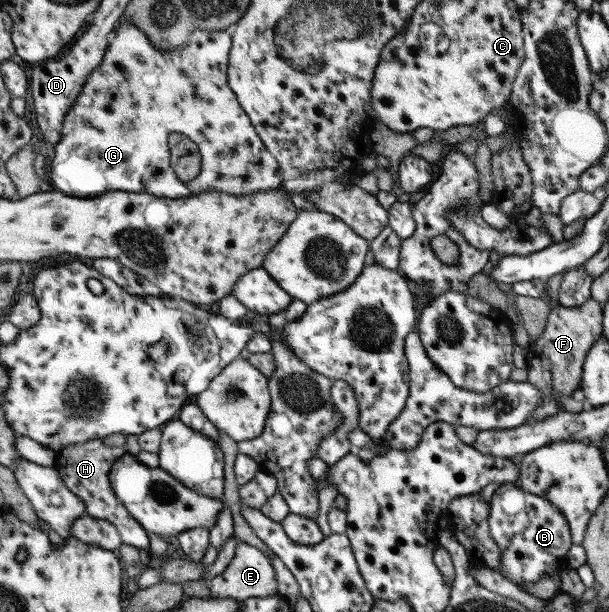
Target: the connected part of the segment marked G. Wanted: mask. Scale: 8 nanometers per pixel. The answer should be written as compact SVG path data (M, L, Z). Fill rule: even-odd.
M129 20L117 25L114 34L110 38L108 47L106 48L103 60L97 69L95 69L84 86L79 90L76 102L72 104L66 120L64 120L62 136L55 144L55 154L52 163L48 166L48 177L55 190L63 192L65 195L78 198L90 198L101 195L108 191L126 191L126 192L148 192L154 194L158 198L184 198L189 195L200 194L200 192L223 192L224 194L231 194L232 196L243 196L243 194L254 194L255 192L264 192L270 189L280 189L283 187L281 170L279 169L278 161L274 155L266 148L263 140L258 136L250 118L244 113L240 107L236 96L233 95L233 90L228 86L228 55L232 49L232 36L231 30L226 31L208 31L208 30L194 30L190 35L190 39L182 49L174 51L162 52L154 49L148 37L142 33L139 28L136 28ZM172 132L180 132L190 136L198 148L202 150L202 172L190 181L182 181L176 178L176 174L170 168L170 150L168 150L168 136Z

